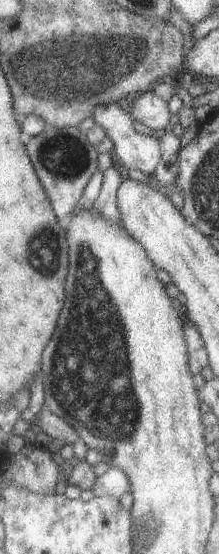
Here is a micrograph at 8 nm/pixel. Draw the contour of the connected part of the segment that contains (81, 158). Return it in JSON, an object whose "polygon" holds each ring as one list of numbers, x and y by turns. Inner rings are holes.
{"polygon":[[45,126,44,130,27,141,25,149,55,217,66,219,74,211,83,188,96,170,97,149,87,143,85,132,76,126]]}

